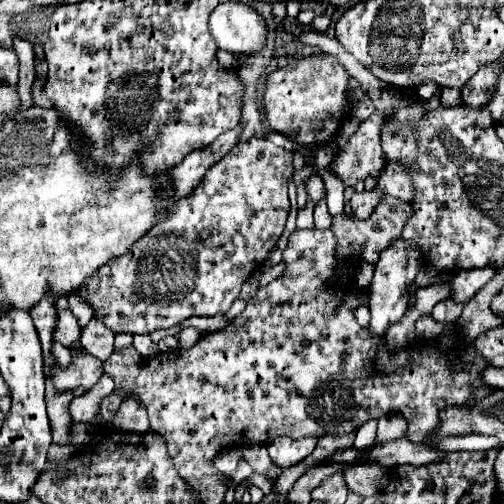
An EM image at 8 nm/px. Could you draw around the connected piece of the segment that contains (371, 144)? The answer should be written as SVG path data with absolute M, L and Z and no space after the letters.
M375 110L375 114L361 122L357 132L351 134L347 144L335 154L329 168L345 184L345 188L355 186L367 176L379 178L379 174L385 170L385 156L379 144L381 124L383 120Z

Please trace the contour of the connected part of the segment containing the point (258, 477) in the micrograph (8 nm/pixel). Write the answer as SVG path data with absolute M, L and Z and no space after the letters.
M255 472L251 478L245 480L245 488L249 490L249 486L257 486L257 488L261 488L265 494L269 494L269 492L273 490L273 486L275 486L275 480L277 480L277 476L257 474L257 472Z

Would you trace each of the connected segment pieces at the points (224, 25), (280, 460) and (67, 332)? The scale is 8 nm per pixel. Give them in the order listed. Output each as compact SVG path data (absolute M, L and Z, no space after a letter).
M223 2L211 12L209 32L227 52L253 54L265 42L263 18L241 2Z
M283 436L283 438L271 440L267 444L267 448L269 448L269 456L273 458L275 464L291 466L291 464L305 460L313 452L317 442L319 442L317 436L303 436L303 438Z
M67 296L57 298L57 314L59 314L59 324L55 332L55 342L63 344L65 348L73 348L81 340L81 326L79 320L69 310Z

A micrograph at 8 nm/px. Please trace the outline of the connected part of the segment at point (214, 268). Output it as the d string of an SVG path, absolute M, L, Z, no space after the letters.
M249 138L239 142L229 156L209 168L189 196L169 208L169 216L163 222L155 224L125 254L115 256L85 280L79 288L81 298L93 304L95 316L107 328L129 334L167 330L191 316L225 314L239 296L243 282L265 266L269 252L277 246L285 230L291 210L287 178L293 172L293 152L275 146L267 138Z

